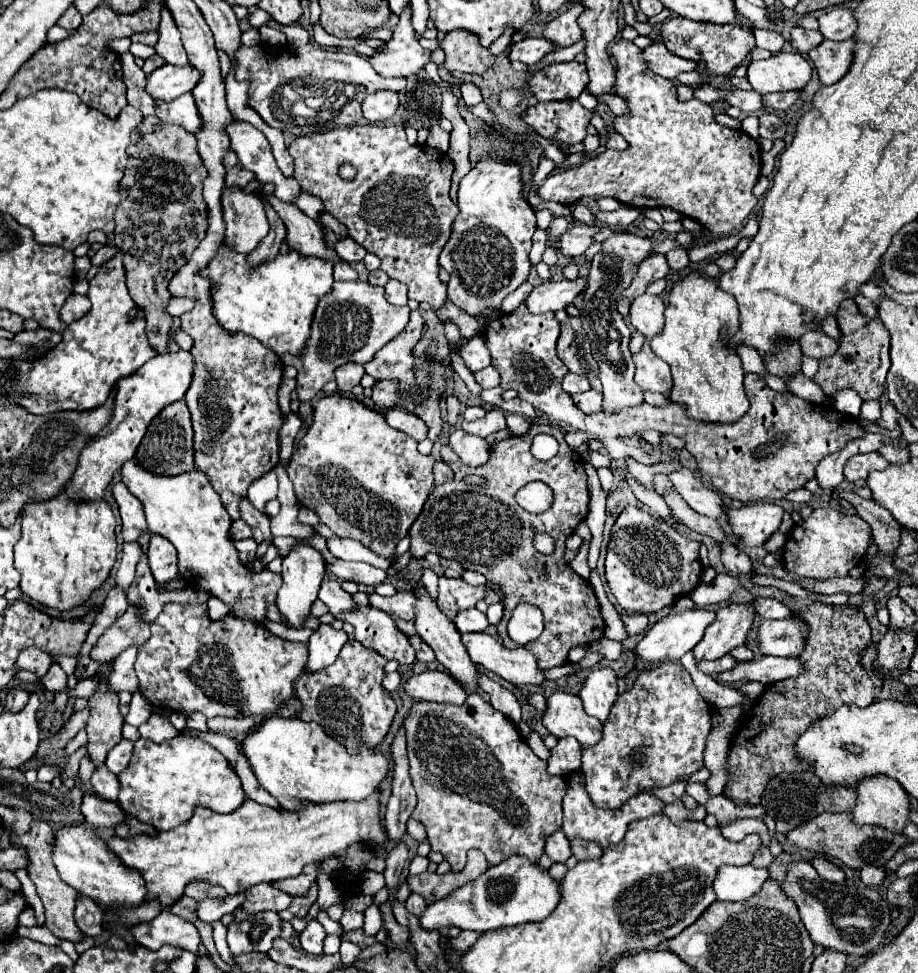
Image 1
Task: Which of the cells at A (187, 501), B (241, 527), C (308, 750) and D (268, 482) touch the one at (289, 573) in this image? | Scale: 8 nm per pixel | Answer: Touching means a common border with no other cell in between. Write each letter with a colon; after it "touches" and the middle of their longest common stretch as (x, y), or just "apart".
A: touches (279, 588)
B: apart
C: apart
D: apart

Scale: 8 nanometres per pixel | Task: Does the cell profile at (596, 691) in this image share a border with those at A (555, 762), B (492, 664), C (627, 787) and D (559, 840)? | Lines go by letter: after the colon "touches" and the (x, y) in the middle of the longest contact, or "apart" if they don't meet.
A: apart
B: apart
C: touches (610, 709)
D: apart

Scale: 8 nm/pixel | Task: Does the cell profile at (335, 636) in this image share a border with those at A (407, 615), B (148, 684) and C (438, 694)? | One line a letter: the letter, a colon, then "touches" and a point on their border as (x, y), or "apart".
A: apart
B: touches (308, 656)
C: apart

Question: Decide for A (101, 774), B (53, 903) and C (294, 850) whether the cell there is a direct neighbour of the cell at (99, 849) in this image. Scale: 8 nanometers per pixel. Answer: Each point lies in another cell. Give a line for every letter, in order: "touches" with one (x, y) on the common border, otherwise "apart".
A: apart
B: touches (56, 867)
C: touches (129, 866)

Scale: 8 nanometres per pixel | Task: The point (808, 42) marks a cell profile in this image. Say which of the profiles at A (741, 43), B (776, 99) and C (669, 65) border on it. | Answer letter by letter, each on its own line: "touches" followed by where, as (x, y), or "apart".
A: apart
B: apart
C: apart

